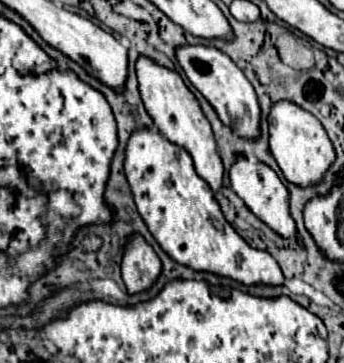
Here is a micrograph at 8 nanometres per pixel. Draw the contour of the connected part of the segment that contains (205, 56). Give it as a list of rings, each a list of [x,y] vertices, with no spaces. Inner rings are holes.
[[[178,47],[176,59],[180,67],[184,69],[190,83],[206,97],[206,101],[216,109],[220,121],[230,127],[234,133],[238,133],[244,139],[258,139],[260,137],[260,105],[256,99],[256,93],[250,85],[250,81],[244,77],[244,73],[236,67],[236,63],[218,51],[216,47]]]

